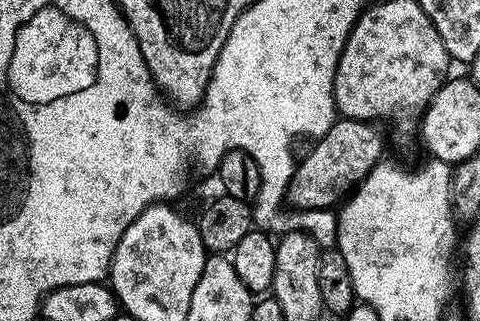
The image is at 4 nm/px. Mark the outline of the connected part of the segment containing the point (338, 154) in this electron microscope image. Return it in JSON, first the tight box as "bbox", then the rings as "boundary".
{"bbox":[286,117,384,210],"boundary":[[[340,117],[325,136],[314,139],[315,147],[298,159],[287,189],[286,205],[297,210],[338,207],[384,157],[383,134],[377,127],[356,118]]]}

